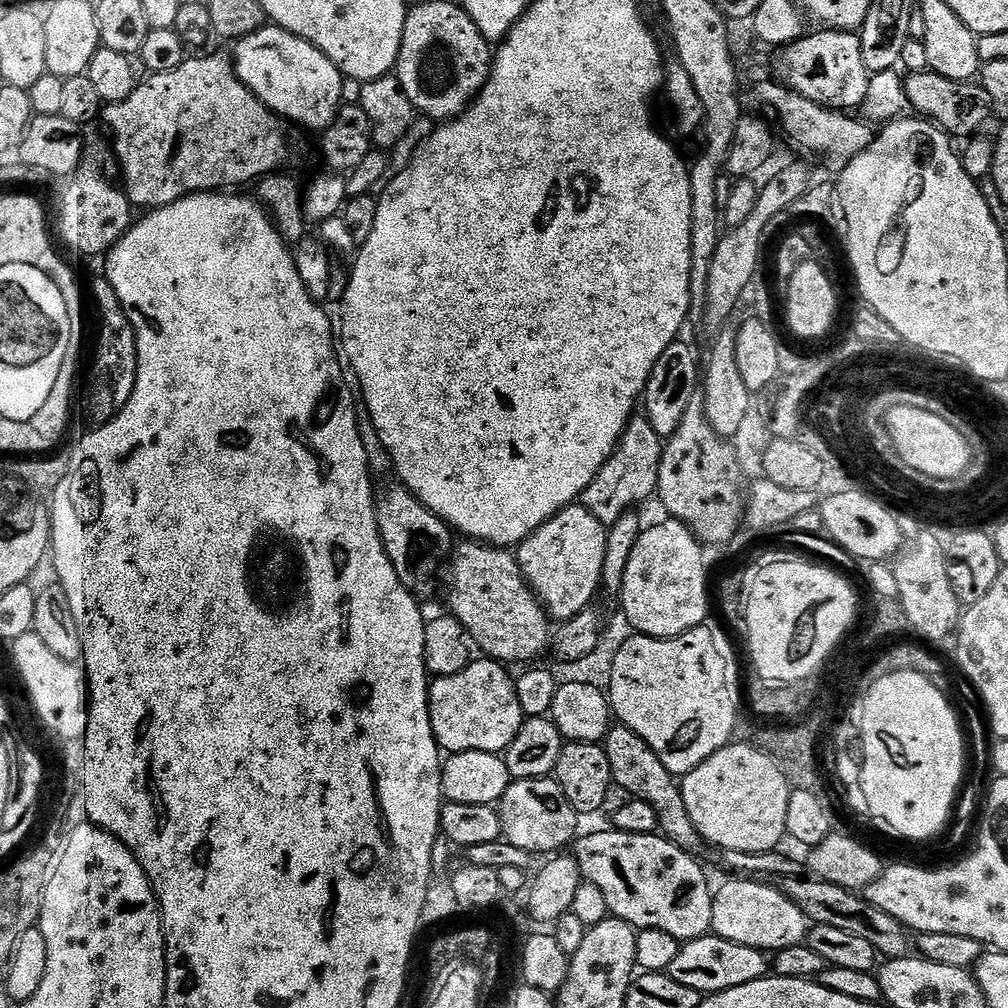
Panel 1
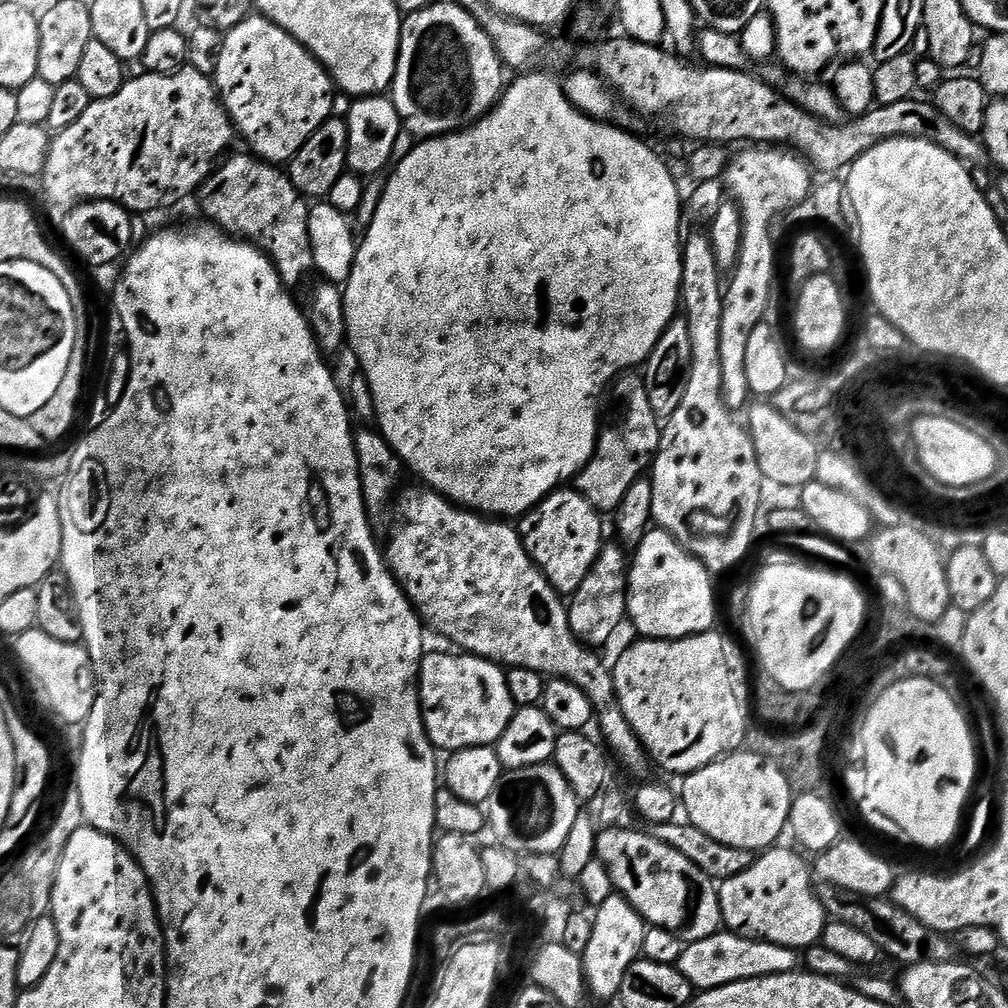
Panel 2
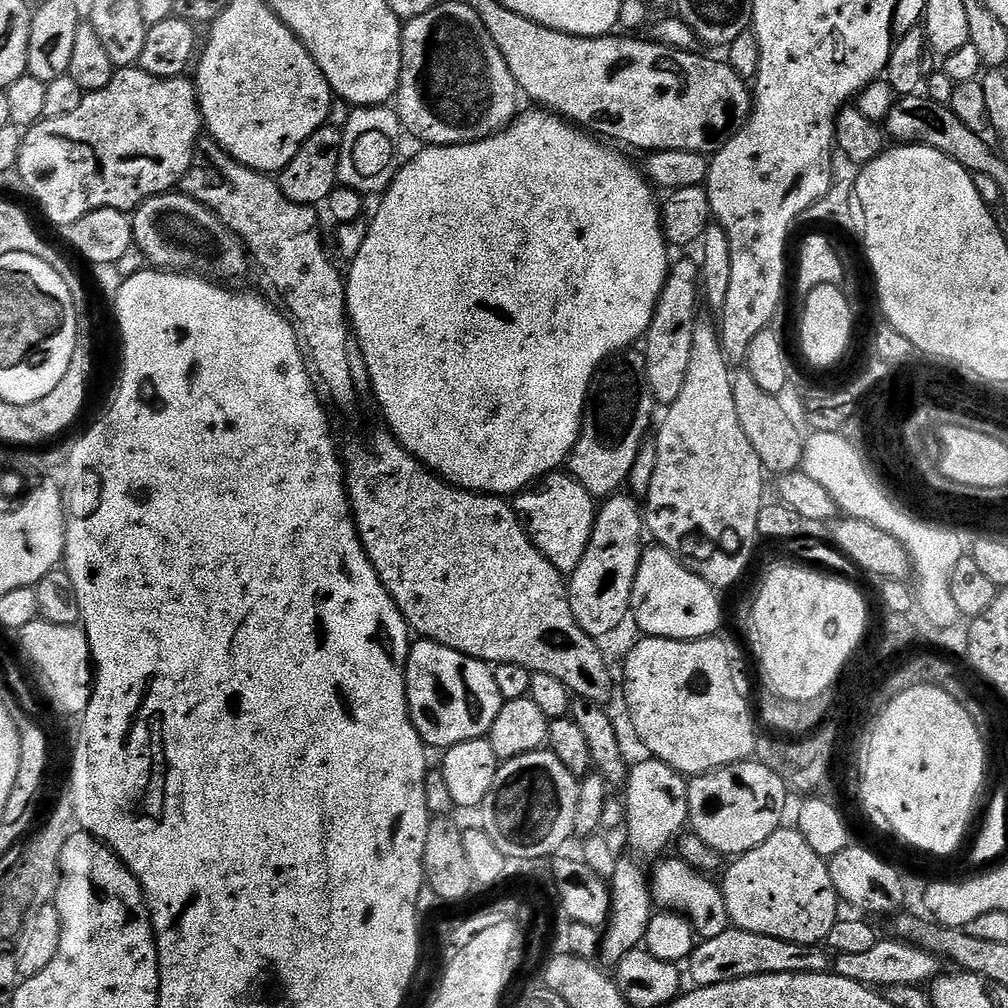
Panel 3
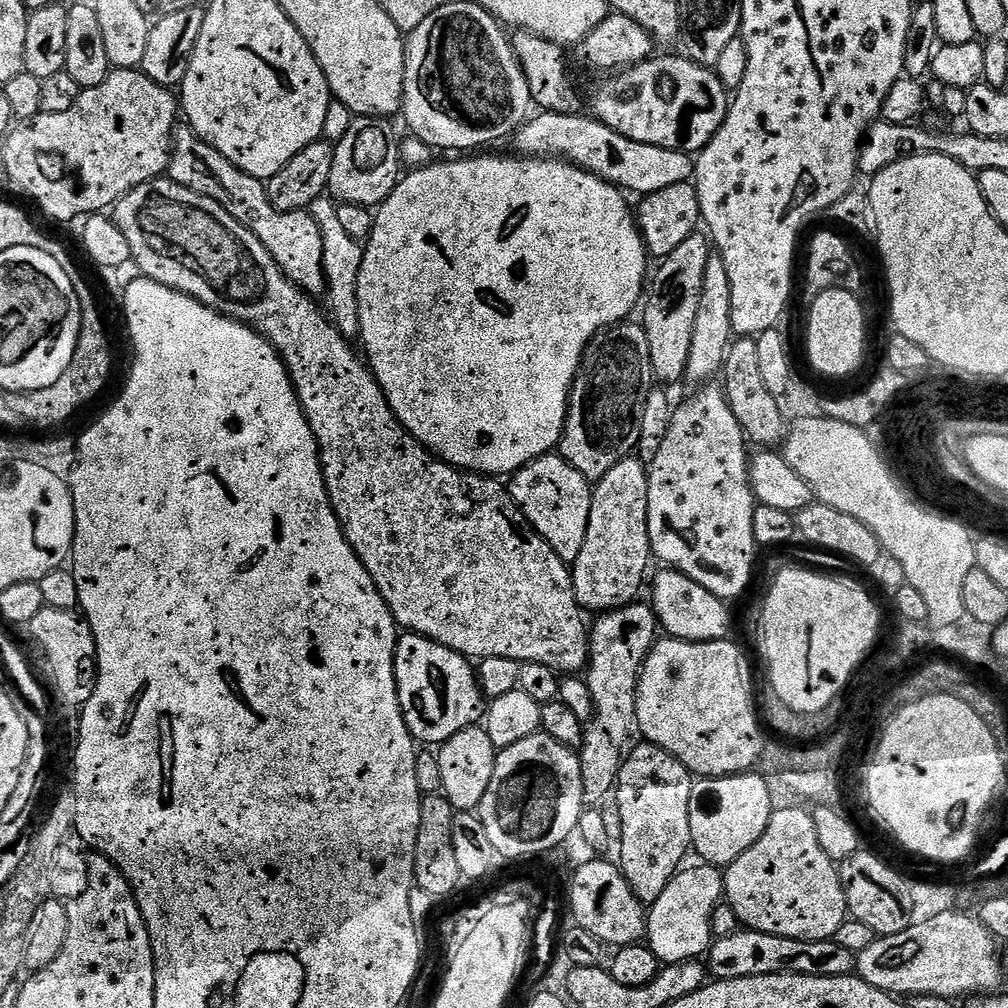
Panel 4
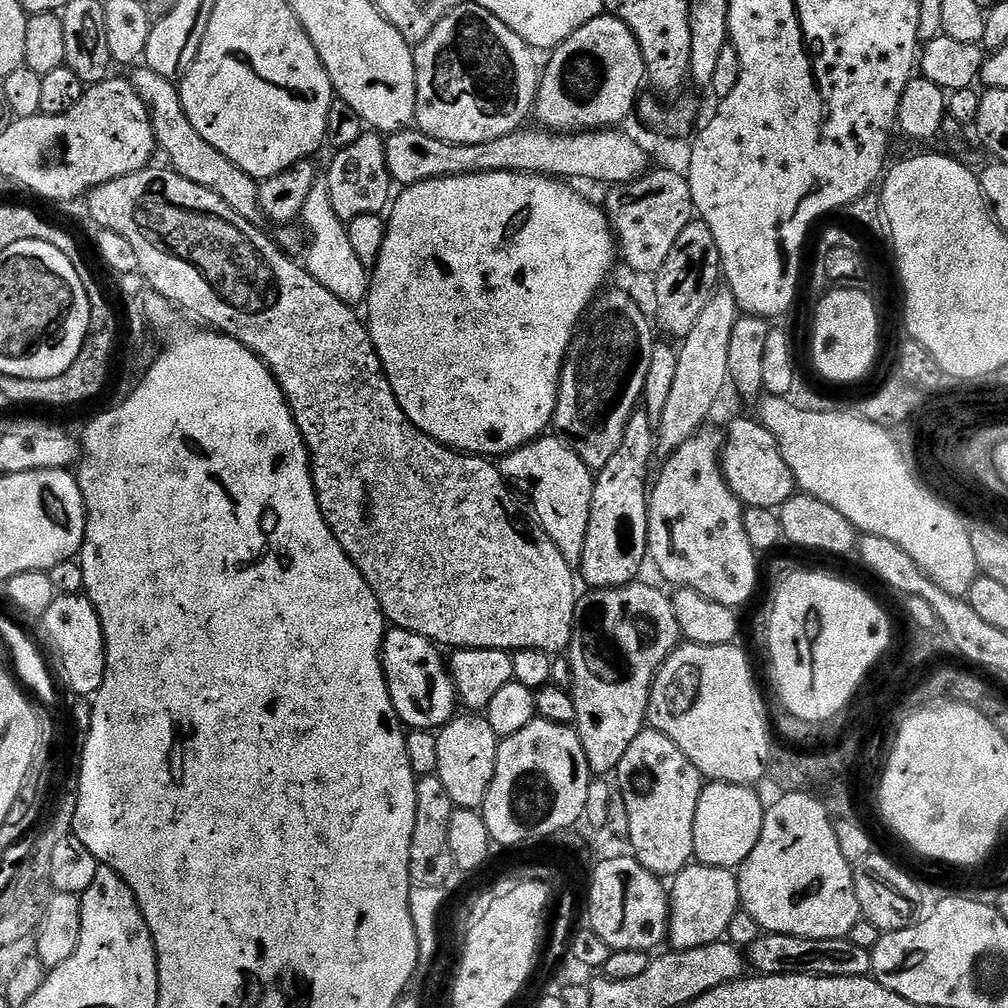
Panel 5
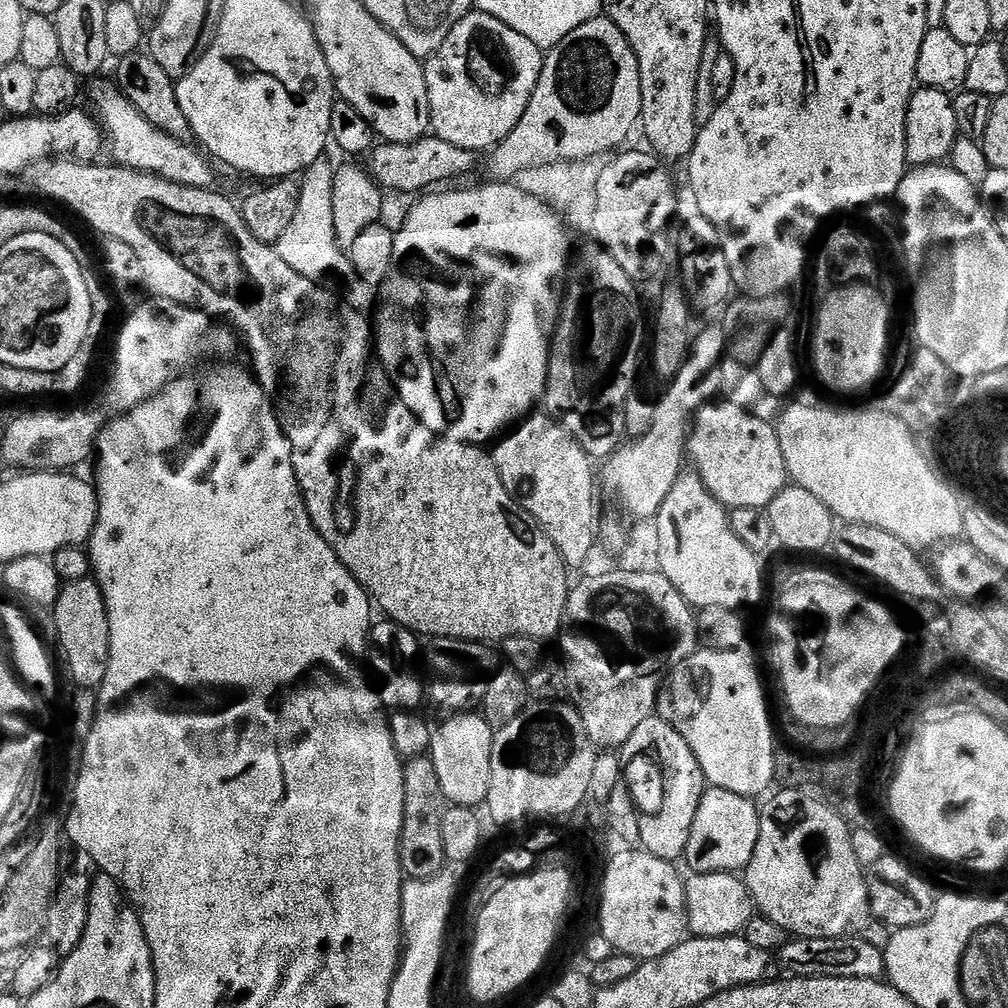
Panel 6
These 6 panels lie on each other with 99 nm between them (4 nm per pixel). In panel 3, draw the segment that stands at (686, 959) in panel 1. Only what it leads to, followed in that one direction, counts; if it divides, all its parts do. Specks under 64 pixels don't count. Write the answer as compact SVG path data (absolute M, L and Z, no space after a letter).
M729 930L718 934L718 938L700 940L692 949L686 961L688 972L693 976L695 987L705 988L715 984L725 984L727 980L741 980L747 976L765 976L773 972L828 972L833 967L834 956L824 946L791 944L785 940L775 940L769 936L759 936L753 932Z

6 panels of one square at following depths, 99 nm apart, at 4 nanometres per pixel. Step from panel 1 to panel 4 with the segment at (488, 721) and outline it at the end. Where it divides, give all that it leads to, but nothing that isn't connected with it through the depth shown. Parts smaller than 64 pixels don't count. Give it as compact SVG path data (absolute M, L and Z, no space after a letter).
M404 634L397 639L396 685L398 686L398 702L402 706L406 726L412 731L413 740L421 745L445 744L450 738L454 738L454 734L475 729L485 719L486 697L480 689L480 678L473 661L425 636Z

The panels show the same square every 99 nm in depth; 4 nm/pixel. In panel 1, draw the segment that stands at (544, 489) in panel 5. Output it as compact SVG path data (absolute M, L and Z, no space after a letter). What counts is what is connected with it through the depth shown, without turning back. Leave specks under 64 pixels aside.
M577 502L554 514L515 549L524 580L553 621L574 618L601 591L608 528Z

